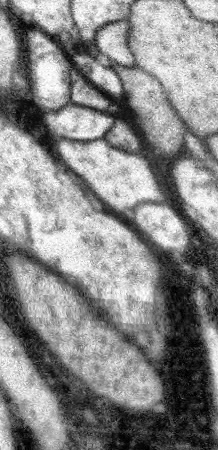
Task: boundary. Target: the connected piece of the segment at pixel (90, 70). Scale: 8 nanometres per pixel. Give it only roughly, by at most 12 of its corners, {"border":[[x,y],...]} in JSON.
{"border":[[88,54],[72,62],[98,90],[122,98],[119,74]]}

